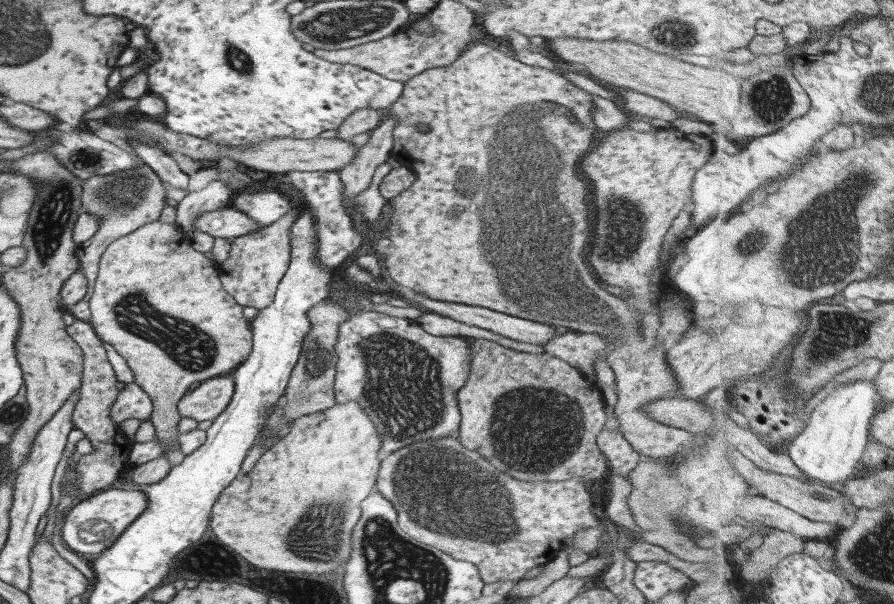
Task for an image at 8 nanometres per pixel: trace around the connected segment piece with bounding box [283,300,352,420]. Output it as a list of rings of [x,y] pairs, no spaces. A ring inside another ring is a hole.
[[[322,300],[308,310],[310,332],[304,338],[302,352],[298,362],[292,369],[292,374],[285,389],[284,416],[295,420],[298,417],[320,412],[335,405],[334,383],[336,382],[336,363],[339,356],[336,354],[336,341],[340,330],[340,323],[350,316],[350,310]]]

